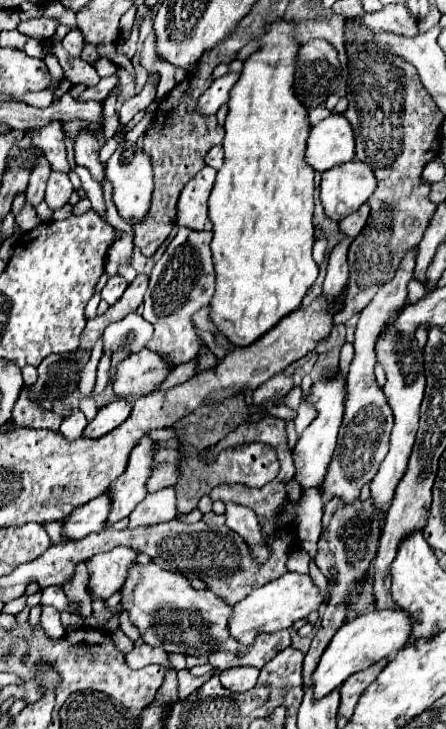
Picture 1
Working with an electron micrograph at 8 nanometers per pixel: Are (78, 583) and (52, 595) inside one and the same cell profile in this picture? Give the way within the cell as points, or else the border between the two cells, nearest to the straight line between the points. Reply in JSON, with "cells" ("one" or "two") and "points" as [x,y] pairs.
{"cells":"two","points":[[62,586],[63,591],[69,598],[70,602],[79,602],[81,604],[81,617]]}

